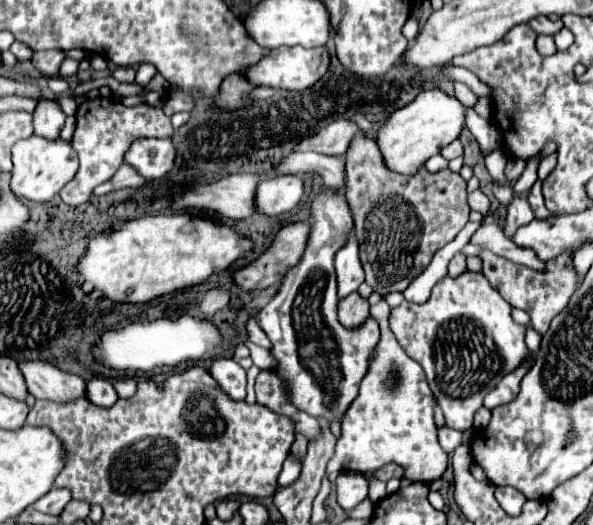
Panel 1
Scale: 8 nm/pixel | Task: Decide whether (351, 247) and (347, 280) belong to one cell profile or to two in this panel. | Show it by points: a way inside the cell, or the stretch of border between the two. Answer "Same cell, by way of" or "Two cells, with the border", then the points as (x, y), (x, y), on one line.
Same cell, by way of (350, 264)

